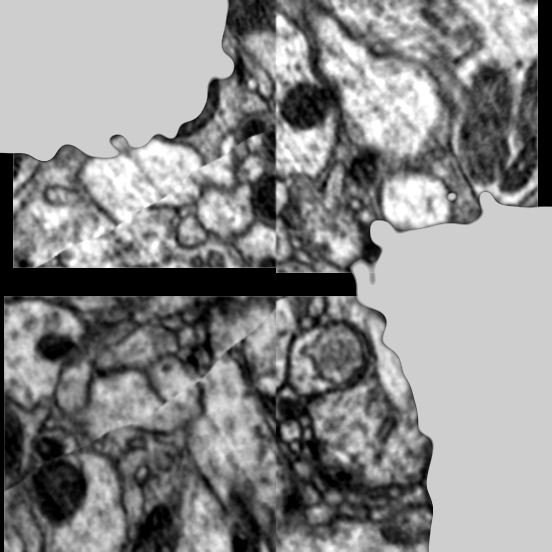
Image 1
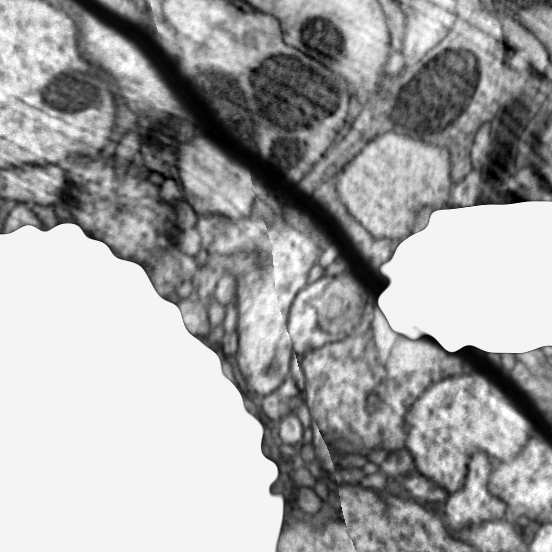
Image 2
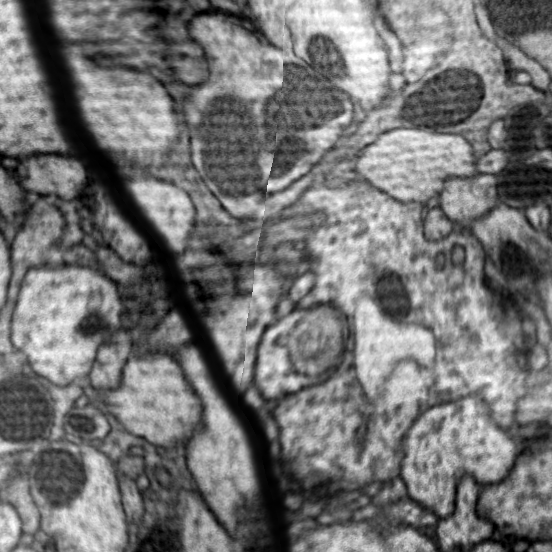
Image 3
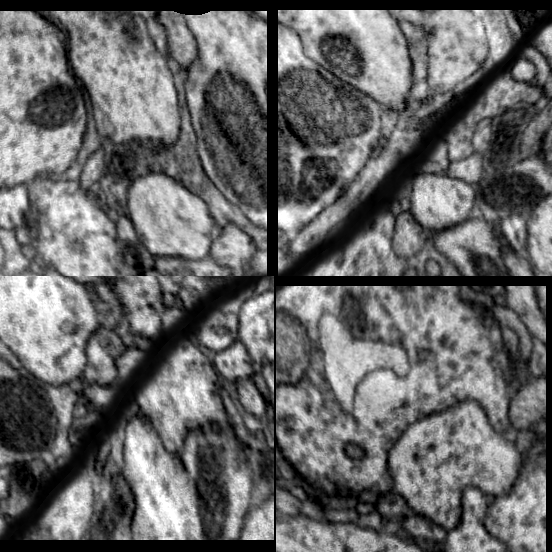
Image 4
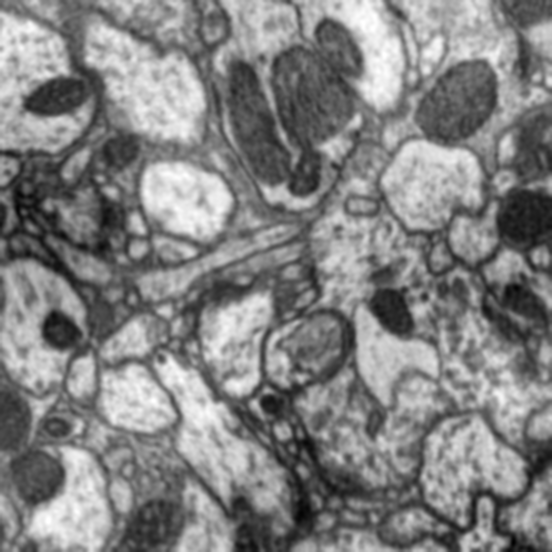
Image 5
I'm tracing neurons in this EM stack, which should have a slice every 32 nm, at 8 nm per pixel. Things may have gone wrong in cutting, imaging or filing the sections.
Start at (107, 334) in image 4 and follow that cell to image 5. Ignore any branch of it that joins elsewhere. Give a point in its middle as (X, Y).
(82, 383)

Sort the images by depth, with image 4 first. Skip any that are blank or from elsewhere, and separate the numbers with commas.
4, 2, 3, 1, 5

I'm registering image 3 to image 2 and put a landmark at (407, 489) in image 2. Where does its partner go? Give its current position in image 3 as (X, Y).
(401, 515)

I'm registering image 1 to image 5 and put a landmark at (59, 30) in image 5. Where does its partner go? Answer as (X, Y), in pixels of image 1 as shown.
(303, 29)

